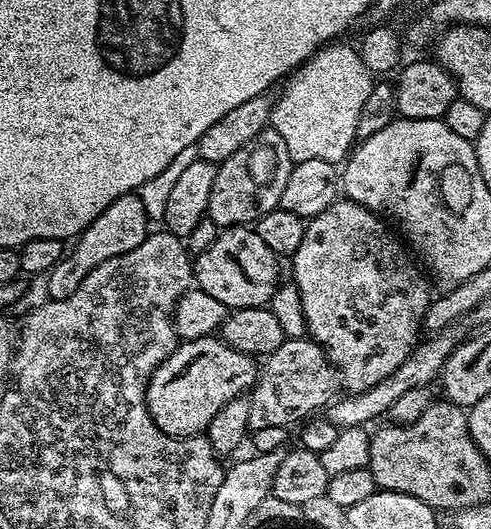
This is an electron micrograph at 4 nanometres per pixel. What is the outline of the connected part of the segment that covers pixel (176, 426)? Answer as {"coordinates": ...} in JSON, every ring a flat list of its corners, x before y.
{"coordinates":[[218,335,182,341,149,378,147,409,165,434,184,437,206,433,225,402,250,393,260,371,256,357,233,350]]}

